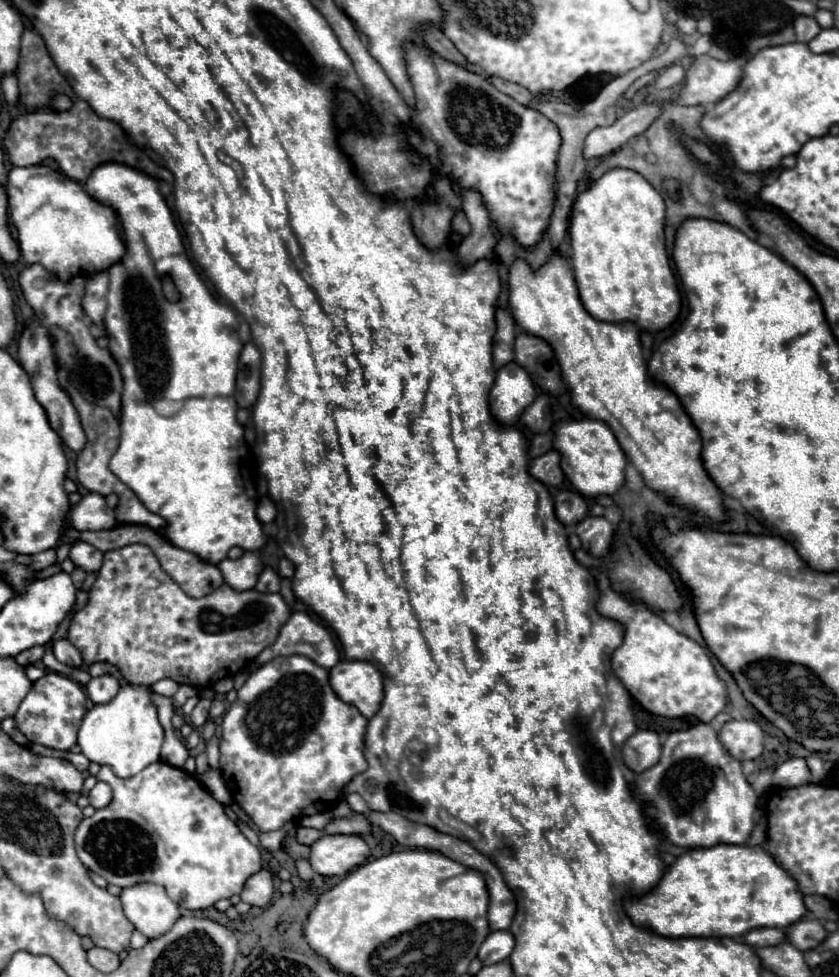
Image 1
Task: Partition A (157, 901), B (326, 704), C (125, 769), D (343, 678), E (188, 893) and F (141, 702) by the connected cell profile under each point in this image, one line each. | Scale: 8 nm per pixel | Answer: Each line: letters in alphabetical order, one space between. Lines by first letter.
A
B
C F
D
E

